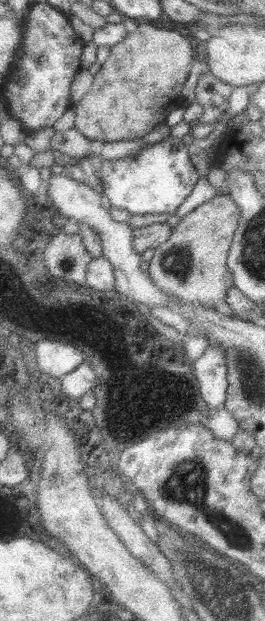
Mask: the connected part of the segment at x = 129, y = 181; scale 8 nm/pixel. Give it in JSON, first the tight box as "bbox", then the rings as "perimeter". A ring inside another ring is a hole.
{"bbox":[100,136,200,215],"perimeter":[[[171,136],[139,148],[124,160],[103,161],[100,176],[101,194],[107,196],[112,207],[127,210],[131,215],[173,213],[187,199],[200,178],[182,138]]]}

